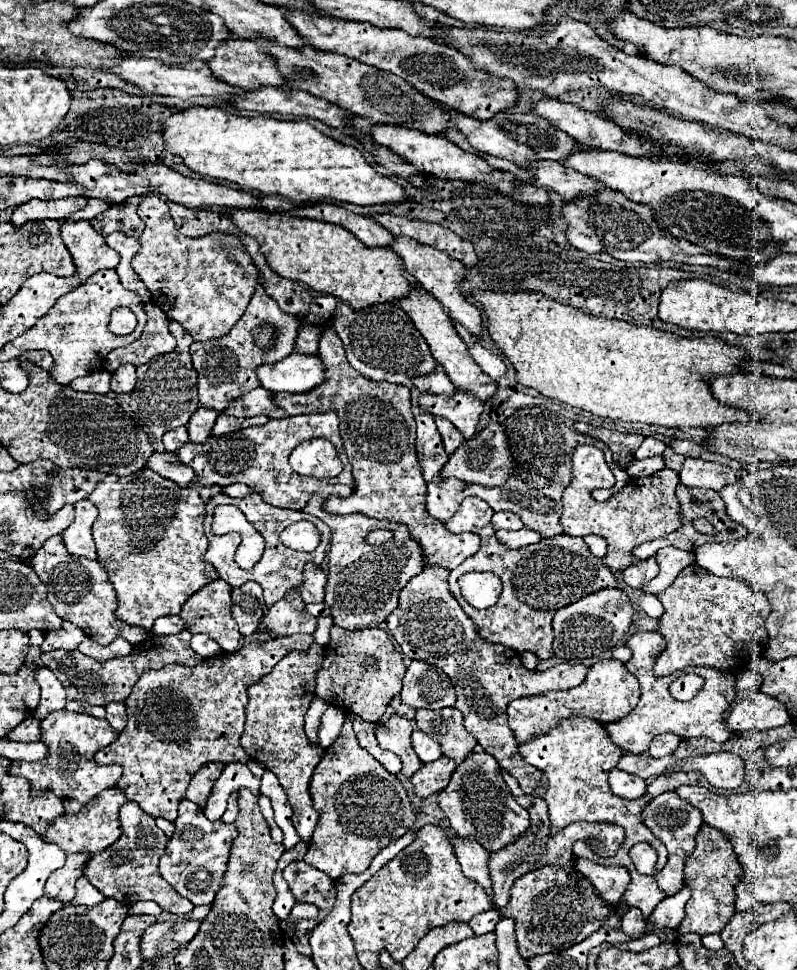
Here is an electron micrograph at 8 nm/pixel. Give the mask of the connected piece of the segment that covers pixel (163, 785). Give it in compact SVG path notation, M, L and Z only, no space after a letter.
M292 634L290 638L248 644L234 654L220 652L194 668L168 664L162 670L146 670L124 702L128 714L124 732L106 750L102 748L94 760L98 764L120 764L124 768L116 786L126 792L128 800L138 802L146 814L176 820L178 802L186 794L188 780L202 764L246 764L250 760L240 746L246 722L246 690L268 674L288 652L304 652L312 642L312 634Z

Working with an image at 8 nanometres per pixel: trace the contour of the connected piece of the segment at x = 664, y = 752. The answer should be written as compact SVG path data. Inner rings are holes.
M662 734L656 736L650 744L650 754L653 758L659 759L674 754L680 744L680 738L676 734Z

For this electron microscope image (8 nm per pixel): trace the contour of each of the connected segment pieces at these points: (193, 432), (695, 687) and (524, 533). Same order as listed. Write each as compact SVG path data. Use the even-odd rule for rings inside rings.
M200 406L196 410L196 414L192 414L190 424L188 424L188 432L190 432L190 440L192 442L204 442L210 436L210 430L216 422L218 414L216 410L208 410L204 406Z
M684 674L680 676L678 680L674 680L670 684L670 694L676 698L676 700L690 700L700 688L702 688L702 678L696 676L696 674Z
M526 526L520 528L520 530L514 530L514 532L510 532L510 530L498 530L496 536L508 548L522 548L522 546L528 546L528 544L534 544L534 542L540 540L540 536L536 534L536 530L528 530Z

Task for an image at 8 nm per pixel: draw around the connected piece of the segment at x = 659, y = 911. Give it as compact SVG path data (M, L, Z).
M684 884L674 896L668 896L664 898L664 902L658 904L658 908L652 912L650 916L650 924L646 924L646 932L652 932L652 928L678 928L678 924L682 922L684 918L684 904L688 902L690 898L690 890L688 890L688 884Z

